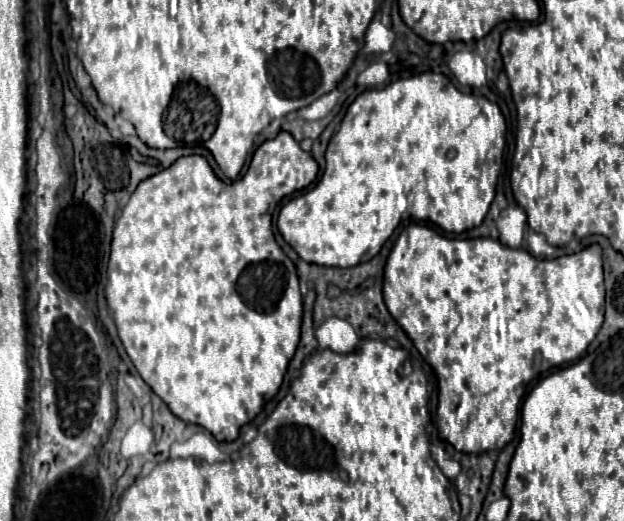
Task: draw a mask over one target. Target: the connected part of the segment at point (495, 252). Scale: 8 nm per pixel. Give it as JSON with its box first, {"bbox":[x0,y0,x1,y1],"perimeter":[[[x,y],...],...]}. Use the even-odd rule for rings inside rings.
{"bbox":[384,224,605,454],"perimeter":[[[408,224],[402,230],[400,238],[396,240],[396,244],[388,256],[386,270],[384,270],[384,300],[386,300],[390,314],[404,328],[404,332],[412,338],[418,352],[424,356],[424,360],[436,372],[438,405],[435,422],[439,435],[444,441],[448,440],[456,450],[468,452],[468,454],[504,448],[512,440],[514,428],[518,422],[520,402],[526,394],[528,384],[552,368],[558,368],[558,366],[578,360],[586,352],[586,348],[594,340],[594,336],[598,334],[598,328],[604,322],[605,292],[604,274],[602,274],[602,248],[598,244],[590,244],[588,248],[584,248],[576,254],[566,254],[566,256],[560,256],[554,260],[540,260],[540,258],[534,258],[532,254],[528,254],[528,250],[524,250],[524,248],[506,248],[504,244],[500,244],[498,240],[492,240],[492,238],[466,238],[466,240],[448,238],[424,224]]]}

